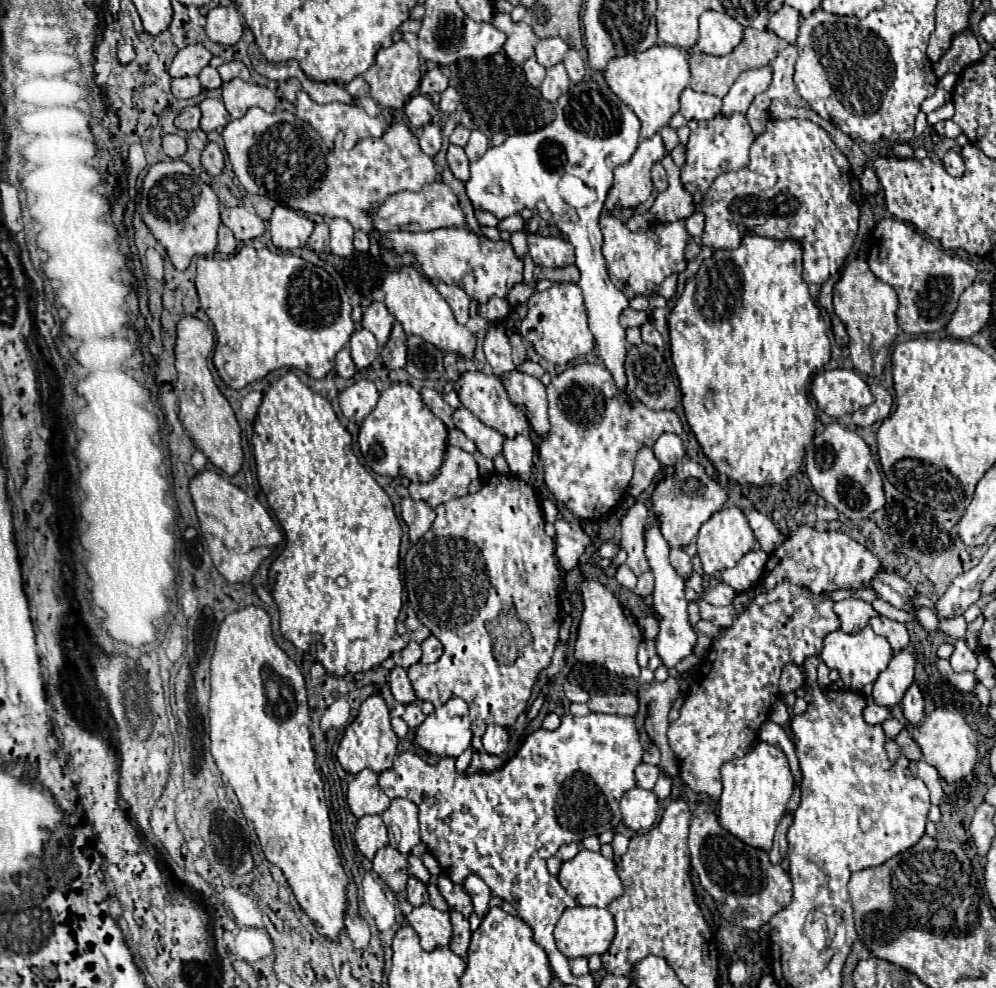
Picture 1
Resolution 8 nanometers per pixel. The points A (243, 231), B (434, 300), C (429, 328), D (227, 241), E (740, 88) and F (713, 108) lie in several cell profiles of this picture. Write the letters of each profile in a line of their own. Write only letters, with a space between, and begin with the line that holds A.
A
B C
D
E
F

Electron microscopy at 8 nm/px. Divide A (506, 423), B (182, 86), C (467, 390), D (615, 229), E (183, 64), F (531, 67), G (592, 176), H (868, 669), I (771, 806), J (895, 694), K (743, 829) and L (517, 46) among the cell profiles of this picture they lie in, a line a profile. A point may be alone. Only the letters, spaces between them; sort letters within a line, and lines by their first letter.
A C
B
D
E
F
G
H
I K
J
L

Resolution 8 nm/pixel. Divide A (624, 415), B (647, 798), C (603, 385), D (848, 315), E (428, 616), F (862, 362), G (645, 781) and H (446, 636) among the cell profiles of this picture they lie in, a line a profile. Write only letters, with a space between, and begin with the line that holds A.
A C
B
D F
E H
G

